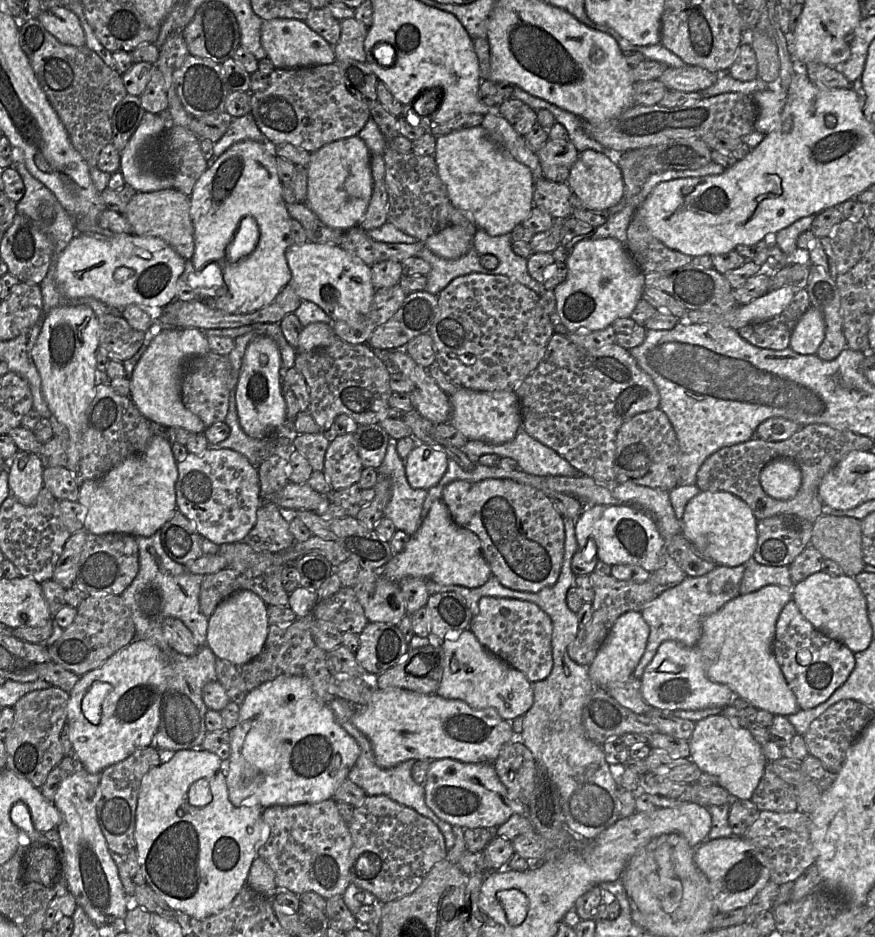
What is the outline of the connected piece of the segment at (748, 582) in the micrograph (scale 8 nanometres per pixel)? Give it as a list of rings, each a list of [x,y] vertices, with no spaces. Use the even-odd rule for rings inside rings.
[[[753,559],[749,560],[740,583],[740,594],[747,595],[768,585],[792,589],[794,585],[789,567],[766,566]]]

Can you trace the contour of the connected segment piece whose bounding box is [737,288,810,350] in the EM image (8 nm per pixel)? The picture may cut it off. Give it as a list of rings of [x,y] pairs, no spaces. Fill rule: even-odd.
[[[806,288],[799,289],[779,315],[763,322],[748,324],[737,332],[744,340],[759,348],[784,350],[789,347],[792,330],[809,306]]]

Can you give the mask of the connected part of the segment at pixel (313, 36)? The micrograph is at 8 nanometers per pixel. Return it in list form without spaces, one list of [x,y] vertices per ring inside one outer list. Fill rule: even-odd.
[[[276,18],[264,20],[261,28],[261,45],[275,68],[292,69],[333,64],[334,46],[308,27],[305,21]]]

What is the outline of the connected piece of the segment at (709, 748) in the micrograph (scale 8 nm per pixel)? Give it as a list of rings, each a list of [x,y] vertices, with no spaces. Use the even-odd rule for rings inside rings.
[[[722,714],[707,716],[695,723],[693,733],[688,740],[689,759],[702,772],[717,777],[717,784],[726,789],[734,798],[750,799],[758,786],[767,759],[760,745],[747,728],[735,726]]]

